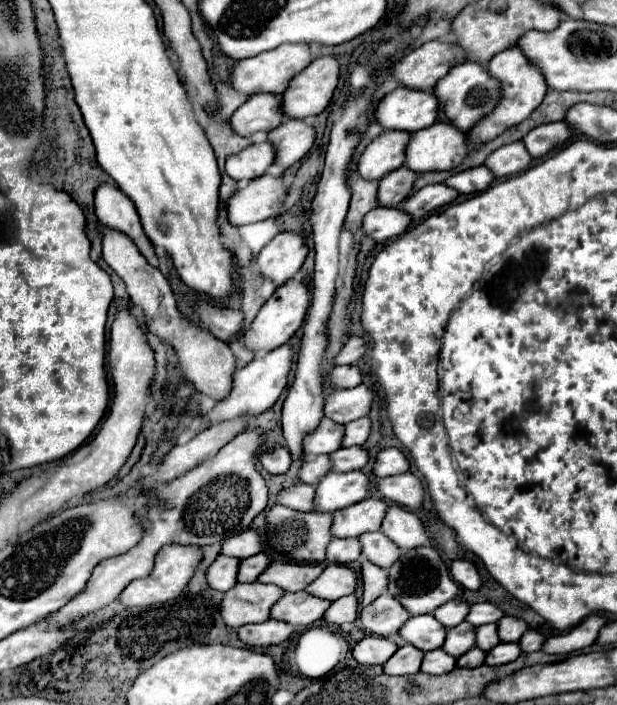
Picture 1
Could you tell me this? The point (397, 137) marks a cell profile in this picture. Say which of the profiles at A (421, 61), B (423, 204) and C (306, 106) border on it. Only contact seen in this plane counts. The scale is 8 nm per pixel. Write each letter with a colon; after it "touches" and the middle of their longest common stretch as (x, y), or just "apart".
A: apart
B: apart
C: apart

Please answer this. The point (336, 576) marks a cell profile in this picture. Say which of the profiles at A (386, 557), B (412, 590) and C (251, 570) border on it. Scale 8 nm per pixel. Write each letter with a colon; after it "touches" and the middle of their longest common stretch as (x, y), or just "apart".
A: apart
B: apart
C: apart

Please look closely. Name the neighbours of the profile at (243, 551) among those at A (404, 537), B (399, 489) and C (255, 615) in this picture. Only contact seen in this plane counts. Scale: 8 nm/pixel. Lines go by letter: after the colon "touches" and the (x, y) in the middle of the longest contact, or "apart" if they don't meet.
A: apart
B: apart
C: apart

